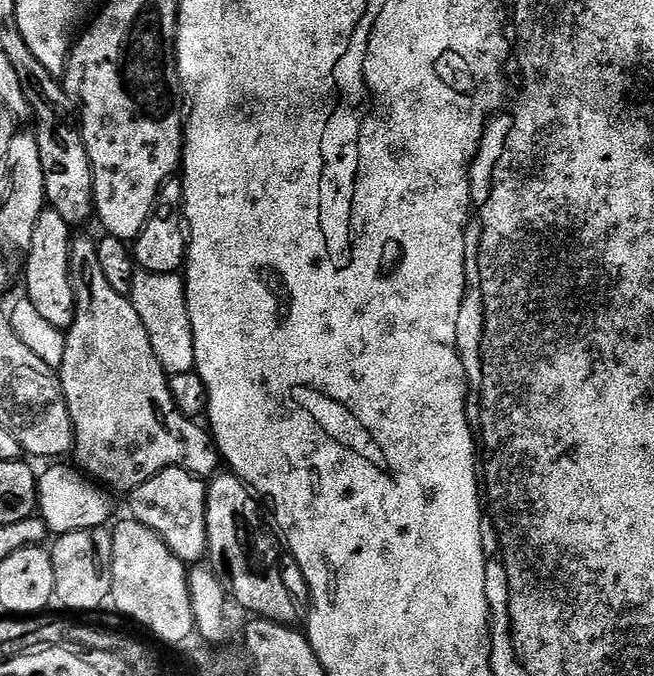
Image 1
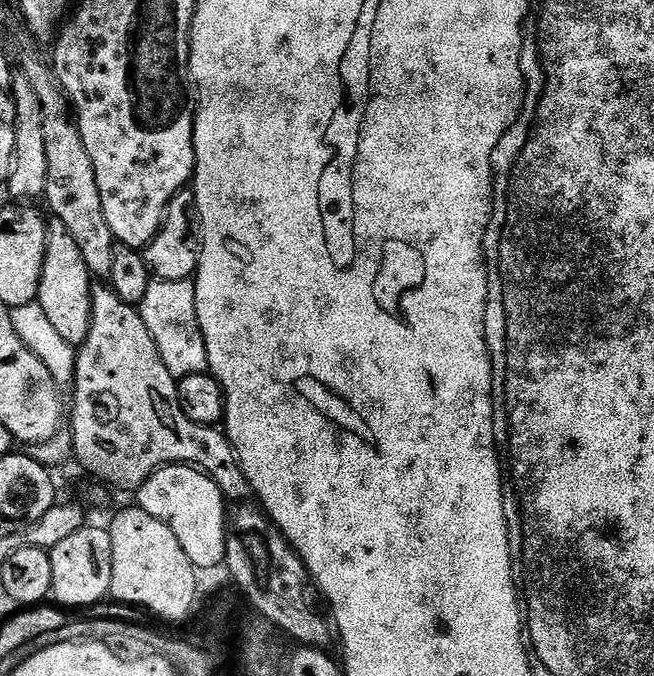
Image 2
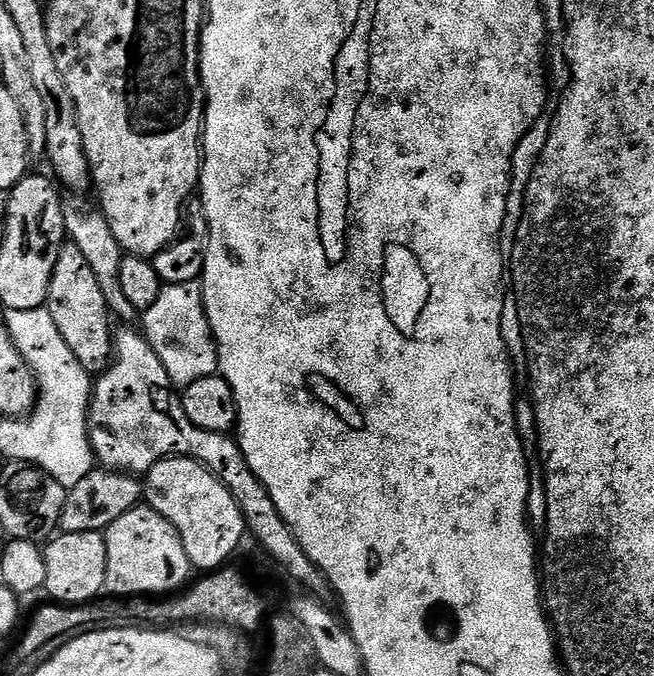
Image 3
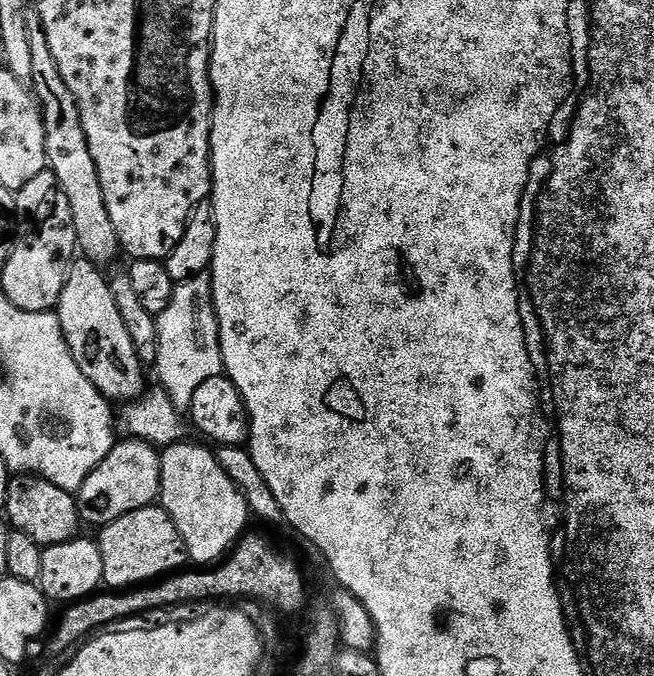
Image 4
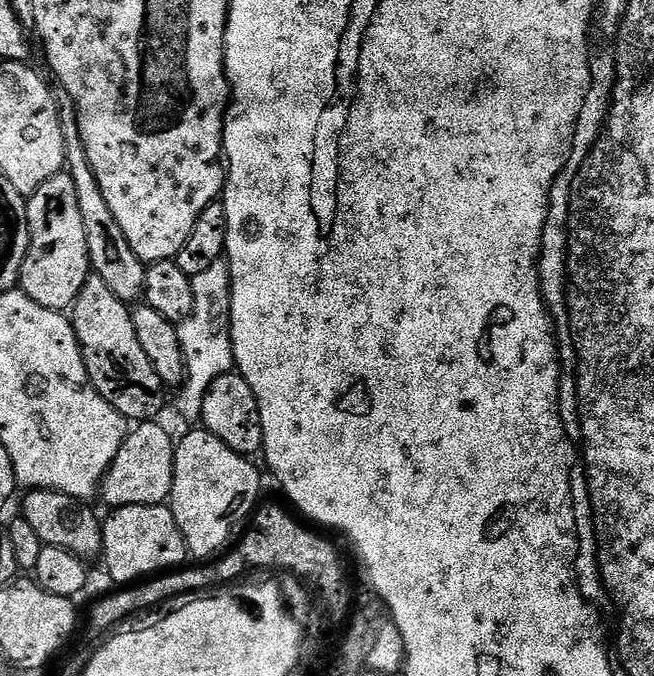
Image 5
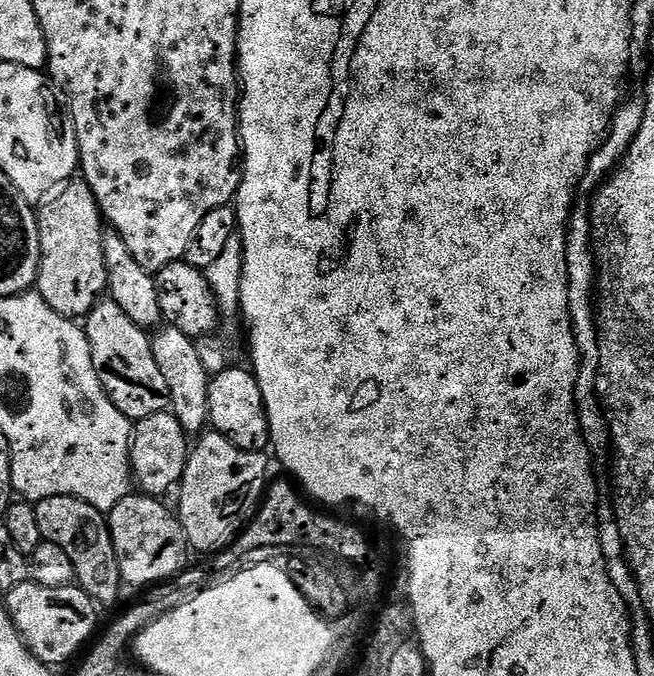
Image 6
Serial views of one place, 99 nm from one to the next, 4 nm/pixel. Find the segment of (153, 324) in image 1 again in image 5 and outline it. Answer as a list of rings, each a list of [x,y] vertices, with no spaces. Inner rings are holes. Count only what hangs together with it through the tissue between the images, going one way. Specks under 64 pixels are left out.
[[[227,259],[214,262],[214,266],[203,274],[191,277],[192,313],[179,321],[176,333],[180,349],[184,355],[184,383],[175,393],[176,408],[184,420],[200,420],[202,402],[206,398],[206,390],[214,386],[214,378],[222,378],[222,374],[233,371],[236,359],[232,349],[232,279]]]

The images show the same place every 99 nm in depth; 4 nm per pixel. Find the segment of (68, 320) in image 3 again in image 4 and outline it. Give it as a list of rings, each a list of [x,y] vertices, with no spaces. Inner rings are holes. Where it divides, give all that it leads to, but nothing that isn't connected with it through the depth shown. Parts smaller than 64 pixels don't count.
[[[77,259],[68,271],[66,286],[62,286],[54,311],[60,319],[66,346],[70,346],[70,354],[74,354],[74,362],[78,362],[82,374],[94,382],[109,402],[131,402],[140,399],[146,391],[146,364],[140,359],[138,350],[134,350],[126,322],[122,322],[122,310],[118,310],[118,302],[114,302],[109,277],[100,272],[103,271],[89,260]]]

